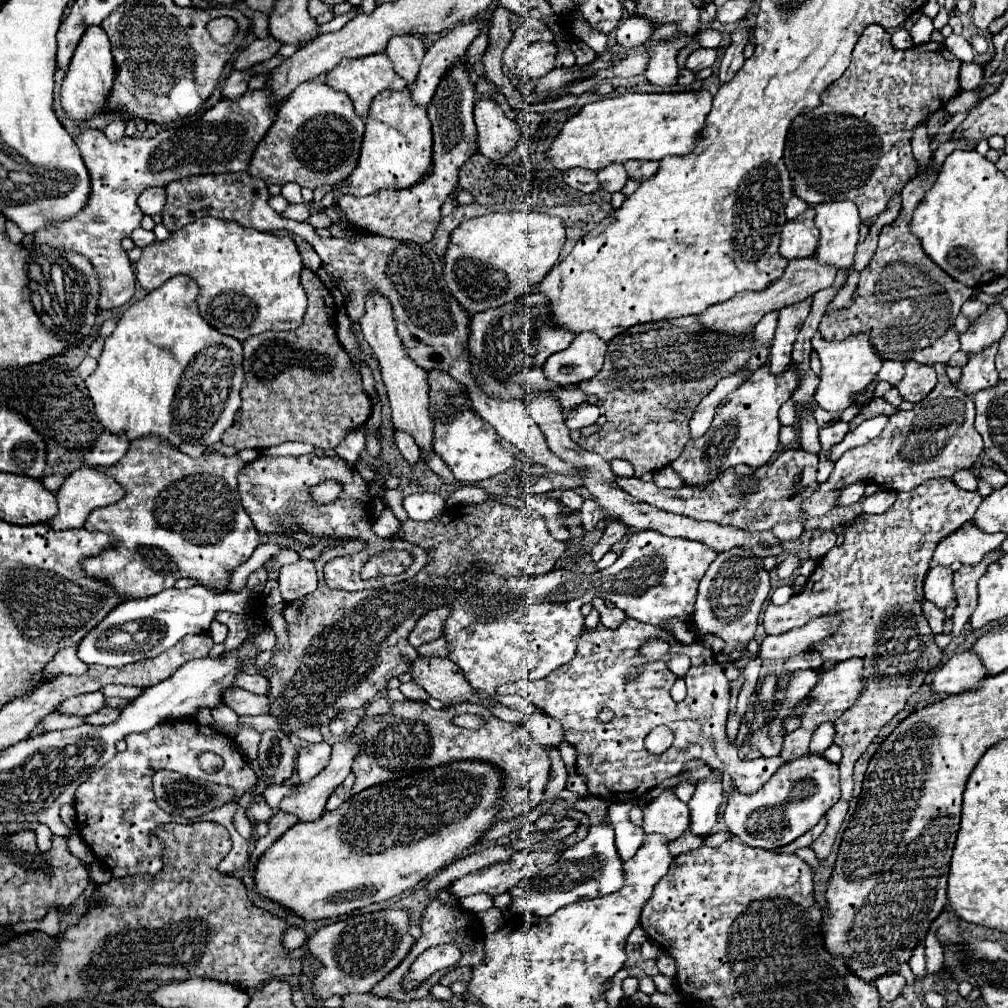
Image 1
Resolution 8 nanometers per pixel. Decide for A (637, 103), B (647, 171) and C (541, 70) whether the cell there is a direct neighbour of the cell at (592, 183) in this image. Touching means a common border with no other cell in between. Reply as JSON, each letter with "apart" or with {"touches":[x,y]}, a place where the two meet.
{"A":{"touches":[580,167]},"B":"apart","C":"apart"}

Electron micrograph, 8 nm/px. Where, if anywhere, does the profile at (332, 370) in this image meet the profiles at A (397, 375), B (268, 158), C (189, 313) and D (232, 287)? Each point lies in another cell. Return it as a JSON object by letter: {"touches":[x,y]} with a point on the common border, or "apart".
{"A":"apart","B":"apart","C":{"touches":[239,392]},"D":{"touches":[302,317]}}

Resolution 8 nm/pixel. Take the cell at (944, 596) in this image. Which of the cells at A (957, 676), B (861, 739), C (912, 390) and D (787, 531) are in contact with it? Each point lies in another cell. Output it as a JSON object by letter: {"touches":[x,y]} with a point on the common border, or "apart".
{"A":"apart","B":{"touches":[923,583]},"C":"apart","D":"apart"}

